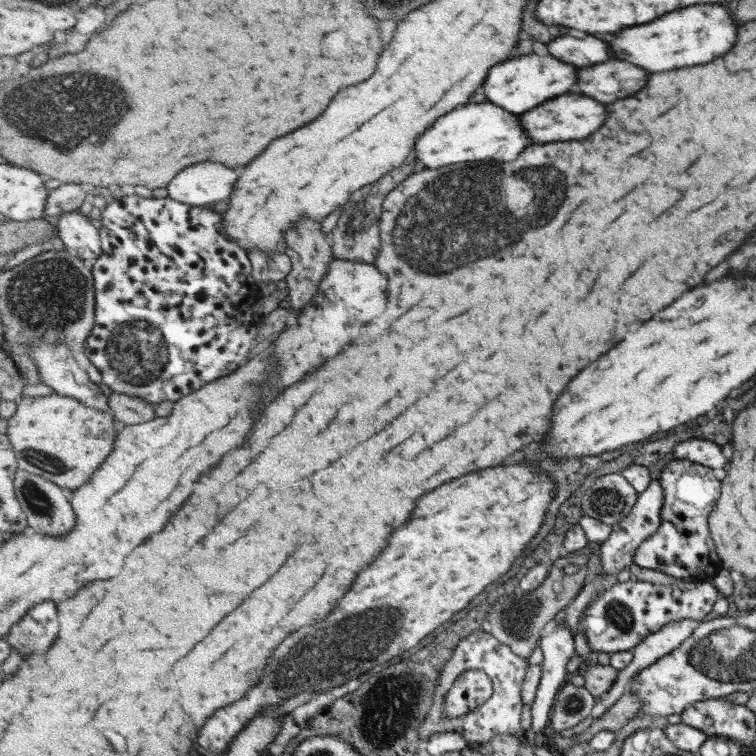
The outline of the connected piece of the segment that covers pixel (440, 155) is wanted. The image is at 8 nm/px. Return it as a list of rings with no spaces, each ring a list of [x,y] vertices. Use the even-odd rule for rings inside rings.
[[[488,100],[481,103],[470,102],[456,108],[427,129],[416,142],[416,157],[427,169],[440,169],[461,162],[503,161],[513,162],[533,143],[524,129],[521,115],[509,112],[503,106]]]

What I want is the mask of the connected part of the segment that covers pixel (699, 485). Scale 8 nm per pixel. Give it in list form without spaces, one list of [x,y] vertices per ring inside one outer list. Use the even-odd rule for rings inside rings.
[[[671,459],[660,474],[665,490],[665,506],[661,510],[660,530],[636,550],[634,563],[685,580],[711,576],[717,568],[715,546],[708,532],[707,514],[719,498],[719,480],[701,463]]]

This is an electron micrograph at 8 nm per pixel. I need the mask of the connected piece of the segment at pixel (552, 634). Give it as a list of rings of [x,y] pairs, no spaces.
[[[554,625],[550,627],[548,631],[543,635],[540,641],[544,652],[544,661],[542,664],[542,679],[536,694],[535,702],[532,704],[533,724],[532,728],[526,734],[527,738],[531,738],[537,732],[550,732],[550,724],[552,718],[552,712],[556,705],[557,695],[560,690],[569,681],[571,676],[567,672],[567,664],[569,660],[575,656],[576,642],[574,641],[574,634],[569,625]]]

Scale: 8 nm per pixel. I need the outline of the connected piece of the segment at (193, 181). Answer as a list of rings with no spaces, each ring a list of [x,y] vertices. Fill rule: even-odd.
[[[203,162],[183,170],[167,186],[168,196],[191,206],[204,207],[218,200],[230,200],[237,178],[239,174],[223,164]]]

